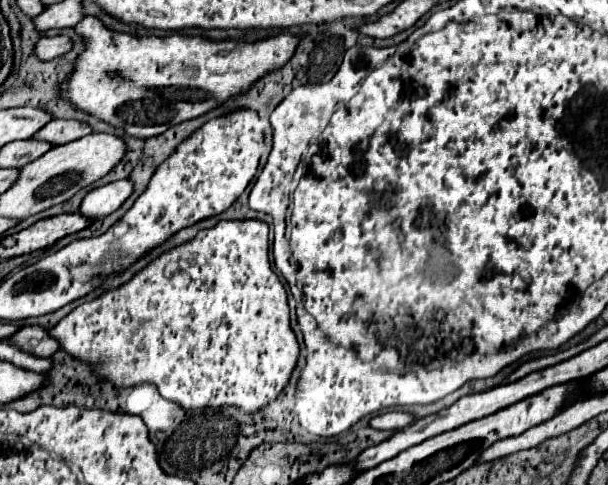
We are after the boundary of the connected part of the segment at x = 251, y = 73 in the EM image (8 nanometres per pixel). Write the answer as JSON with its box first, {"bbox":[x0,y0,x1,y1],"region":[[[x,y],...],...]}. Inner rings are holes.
{"bbox":[58,16,296,138],"region":[[[86,16],[74,26],[76,34],[84,42],[84,50],[74,60],[72,72],[58,86],[60,98],[70,102],[76,110],[82,110],[114,128],[122,128],[128,136],[134,138],[150,138],[162,134],[166,128],[196,118],[226,98],[240,94],[250,88],[254,80],[270,72],[272,68],[280,68],[288,60],[288,56],[296,48],[296,36],[278,34],[274,38],[244,44],[244,42],[210,42],[196,36],[168,36],[168,38],[136,38],[130,34],[118,34],[108,28],[98,18]]]}

